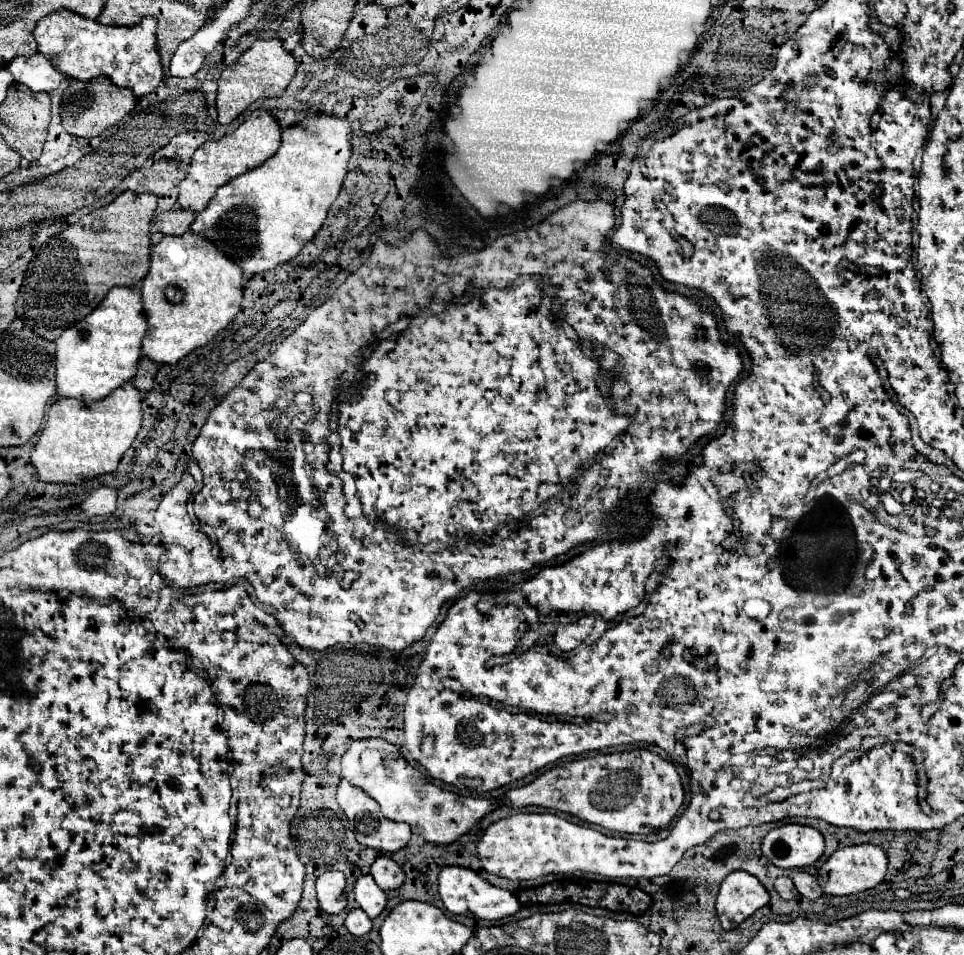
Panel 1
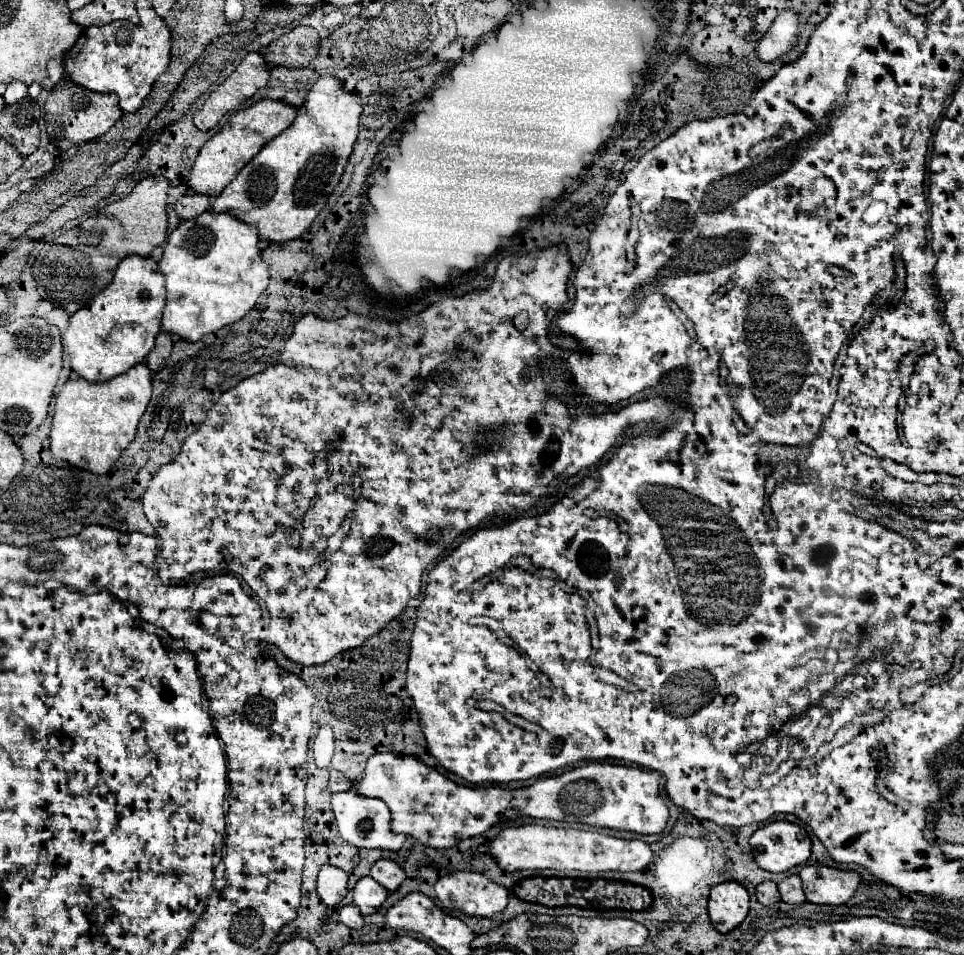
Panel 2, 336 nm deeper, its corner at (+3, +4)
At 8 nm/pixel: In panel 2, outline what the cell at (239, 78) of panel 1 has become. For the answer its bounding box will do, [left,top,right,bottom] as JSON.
[193,52,271,132]

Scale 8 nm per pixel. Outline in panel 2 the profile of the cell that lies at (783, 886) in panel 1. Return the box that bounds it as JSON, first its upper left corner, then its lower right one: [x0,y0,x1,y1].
[755,880,781,906]

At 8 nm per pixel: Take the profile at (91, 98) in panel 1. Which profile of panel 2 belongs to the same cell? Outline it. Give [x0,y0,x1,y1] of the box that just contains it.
[45,80,123,144]

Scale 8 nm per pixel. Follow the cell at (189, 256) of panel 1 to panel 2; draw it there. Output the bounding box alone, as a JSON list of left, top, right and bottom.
[159,212,269,342]

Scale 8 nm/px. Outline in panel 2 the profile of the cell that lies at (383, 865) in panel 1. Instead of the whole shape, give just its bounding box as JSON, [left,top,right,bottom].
[371,858,405,892]

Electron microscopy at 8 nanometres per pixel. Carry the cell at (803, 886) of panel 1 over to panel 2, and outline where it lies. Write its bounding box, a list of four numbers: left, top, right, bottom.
[779,874,805,904]

